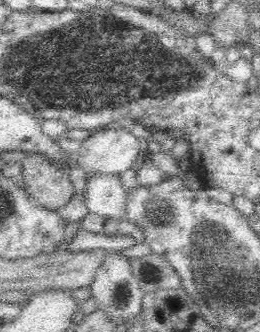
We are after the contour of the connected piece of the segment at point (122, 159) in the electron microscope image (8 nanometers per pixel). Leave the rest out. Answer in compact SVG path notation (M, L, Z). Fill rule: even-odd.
M111 126L86 138L77 159L85 172L98 170L119 176L132 169L139 150L139 138L128 129Z

